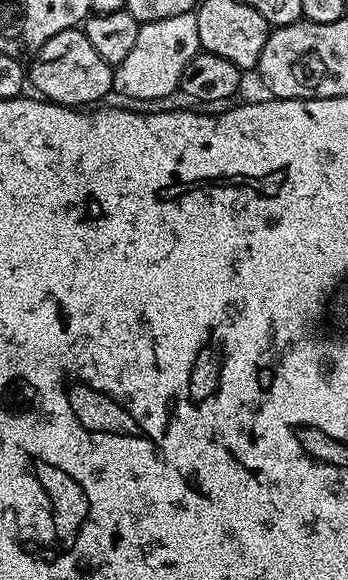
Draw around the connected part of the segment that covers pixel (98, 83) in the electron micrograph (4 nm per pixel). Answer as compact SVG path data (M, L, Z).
M79 27L67 28L58 34L54 34L54 38L50 38L50 42L43 44L43 46L34 53L30 63L26 68L27 83L31 85L31 87L33 84L33 86L40 91L37 93L39 93L43 99L50 100L54 104L62 104L66 108L80 110L85 106L95 105L97 102L100 102L95 102L95 100L100 100L107 92L111 93L113 91L113 65L102 62L102 58L98 58L98 53L94 51L94 46L90 46L90 38L86 38Z

